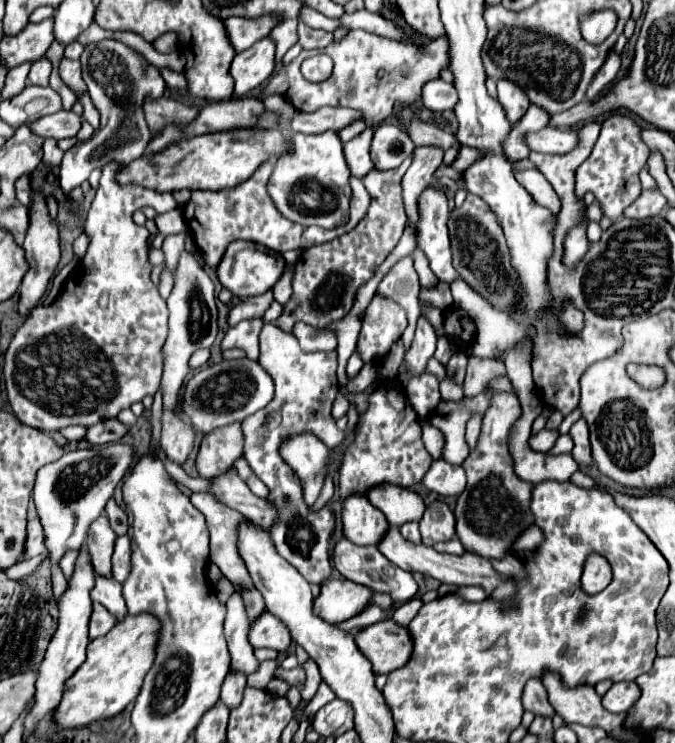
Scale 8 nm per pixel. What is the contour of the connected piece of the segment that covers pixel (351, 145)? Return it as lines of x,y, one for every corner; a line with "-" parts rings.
367,128
361,136
343,144
347,166
349,166
351,174
357,176
357,178
363,178
367,174
367,170
373,170
373,162
369,158
371,136
373,136
373,128

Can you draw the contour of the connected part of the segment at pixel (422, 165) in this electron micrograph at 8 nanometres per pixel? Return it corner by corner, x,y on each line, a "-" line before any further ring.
417,148
413,156
413,164
403,176
403,202
407,212
407,222
413,228
413,234
417,236
417,202
423,190
427,190
433,184
433,174
443,162
443,150
439,148

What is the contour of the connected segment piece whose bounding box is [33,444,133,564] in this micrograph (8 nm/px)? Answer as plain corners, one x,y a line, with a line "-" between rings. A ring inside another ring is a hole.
125,444
101,446
97,450
65,452
57,462
45,464
37,472
35,506
45,528
49,560
59,562
65,550
79,550
87,538
87,530
95,518
101,516
107,500
113,496
117,482
131,466
133,448

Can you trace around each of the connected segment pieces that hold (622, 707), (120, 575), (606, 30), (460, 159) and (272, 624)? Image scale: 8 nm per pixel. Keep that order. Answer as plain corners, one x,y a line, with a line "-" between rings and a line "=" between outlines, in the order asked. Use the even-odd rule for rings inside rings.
617,682
603,696
603,706
609,712
627,712
641,696
641,688
635,682
=
121,536
115,542
113,552
113,578
117,582
123,582
131,570
131,548
129,548
129,536
=
613,10
593,12
581,20
581,34
587,42
599,44
613,32
615,22
617,22
617,16
=
461,146
459,154
457,154
457,160
451,166
465,172
473,162
477,162
477,158
481,158
481,154
485,154
485,152
477,150
477,148
471,148
471,146
=
265,610
251,626
249,642
253,648
273,648
277,652
285,652
291,644
291,636
287,626

